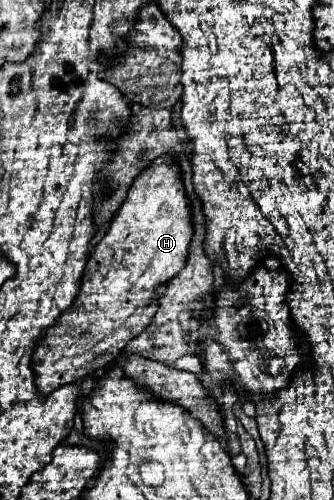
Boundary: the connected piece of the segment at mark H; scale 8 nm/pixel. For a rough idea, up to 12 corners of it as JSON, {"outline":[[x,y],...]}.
{"outline":[[154,160],[40,338],[40,394],[94,376],[156,314],[194,238]]}

